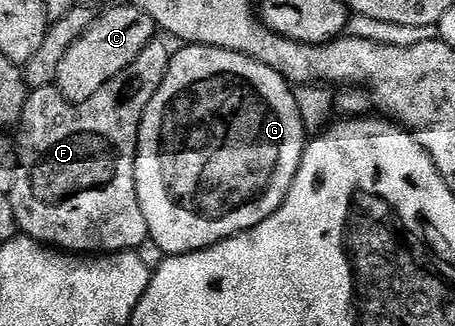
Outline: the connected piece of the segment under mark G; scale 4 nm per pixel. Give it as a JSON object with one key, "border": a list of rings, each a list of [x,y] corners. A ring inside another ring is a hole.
{"border":[[[185,44],[177,53],[175,50],[171,54],[168,70],[162,79],[162,87],[158,87],[154,99],[150,99],[144,118],[140,121],[140,142],[136,148],[136,190],[142,215],[146,215],[149,238],[154,243],[158,243],[158,247],[162,247],[164,254],[181,257],[183,253],[202,251],[242,231],[250,231],[250,227],[258,227],[262,219],[270,219],[270,215],[274,215],[278,207],[282,207],[298,175],[305,144],[306,132],[302,116],[299,115],[298,103],[295,102],[293,86],[281,73],[266,67],[266,63],[256,61],[252,57],[209,45]]]}

